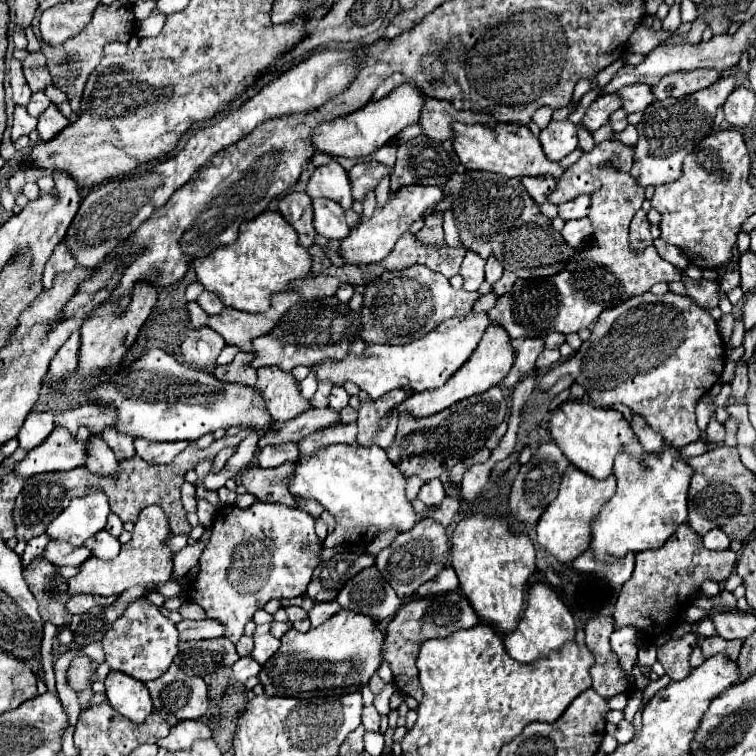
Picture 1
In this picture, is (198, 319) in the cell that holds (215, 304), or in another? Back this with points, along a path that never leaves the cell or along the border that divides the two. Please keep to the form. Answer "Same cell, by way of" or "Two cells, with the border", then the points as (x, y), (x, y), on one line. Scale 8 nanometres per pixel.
Two cells, with the border (197, 301), (197, 304), (200, 304), (201, 308), (203, 308), (205, 312), (208, 312), (210, 316)

